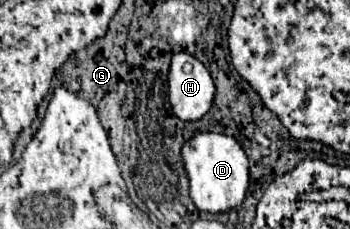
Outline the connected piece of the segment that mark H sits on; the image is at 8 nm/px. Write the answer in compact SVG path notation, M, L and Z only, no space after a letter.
M175 53L169 69L169 103L183 121L201 119L215 95L215 85L205 65L189 53Z

